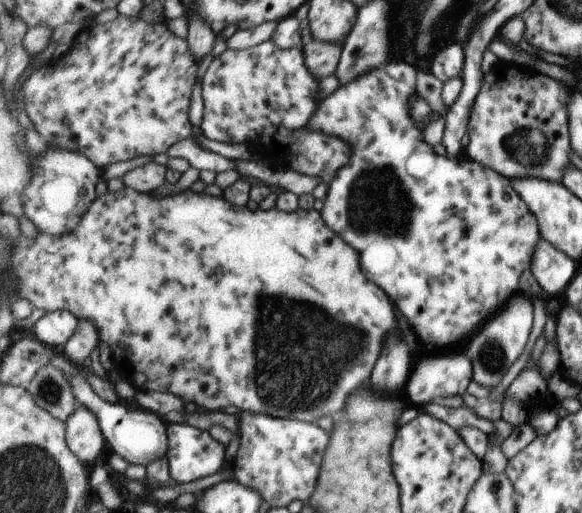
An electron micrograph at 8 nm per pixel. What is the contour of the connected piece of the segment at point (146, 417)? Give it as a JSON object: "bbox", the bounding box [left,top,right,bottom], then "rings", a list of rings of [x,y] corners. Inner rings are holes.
{"bbox":[70,373,170,466],"rings":[[[85,373],[79,374],[70,381],[79,404],[90,408],[100,420],[100,427],[111,450],[121,456],[129,465],[143,464],[143,466],[149,466],[168,456],[170,440],[168,423],[164,418],[147,409],[129,410],[123,404],[101,400],[93,387],[87,384]]]}

